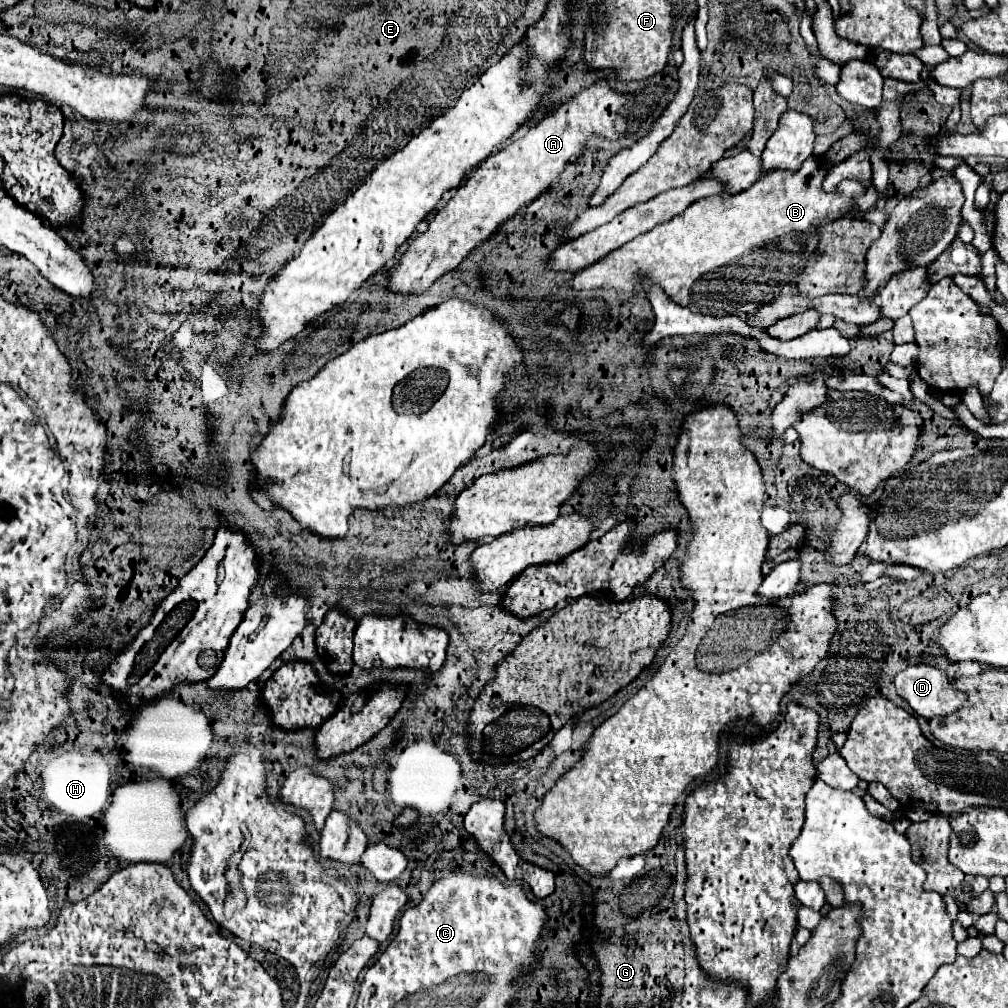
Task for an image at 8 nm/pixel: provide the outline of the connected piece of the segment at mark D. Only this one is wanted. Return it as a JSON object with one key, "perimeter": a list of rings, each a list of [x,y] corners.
{"perimeter":[[[912,665],[906,667],[904,671],[900,671],[894,677],[894,685],[896,685],[896,693],[924,719],[932,719],[932,717],[946,717],[950,713],[954,713],[958,707],[962,707],[964,703],[964,693],[960,693],[950,679],[946,677],[944,671],[930,667],[930,665]]]}

